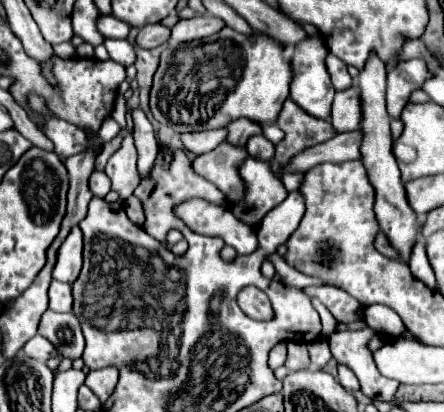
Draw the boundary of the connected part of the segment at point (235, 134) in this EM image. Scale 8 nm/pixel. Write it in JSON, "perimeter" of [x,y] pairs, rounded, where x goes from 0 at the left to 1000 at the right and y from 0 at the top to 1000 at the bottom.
{"perimeter":[[[536,286],[523,301],[514,301],[514,335],[509,340],[523,350],[536,350],[536,354],[550,354],[554,340],[572,325],[590,325],[590,306],[559,291],[559,286]]]}

